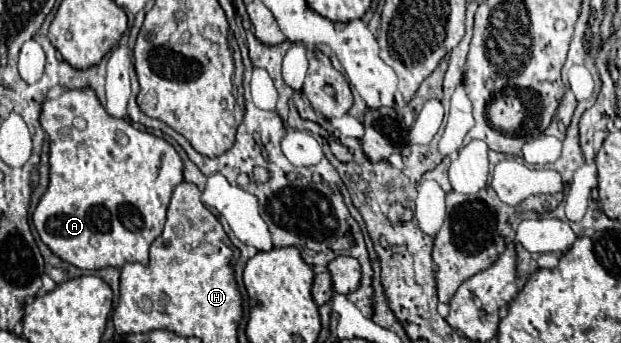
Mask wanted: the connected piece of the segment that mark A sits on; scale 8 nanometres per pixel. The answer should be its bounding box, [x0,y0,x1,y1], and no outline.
[33,90,183,270]

